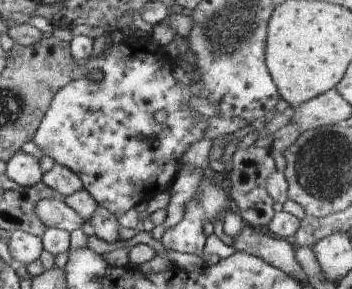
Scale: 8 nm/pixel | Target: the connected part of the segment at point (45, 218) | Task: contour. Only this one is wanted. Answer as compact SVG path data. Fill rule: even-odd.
M42 199L36 205L36 215L47 228L58 227L64 231L72 232L84 225L84 219L70 209L65 202L54 199Z

